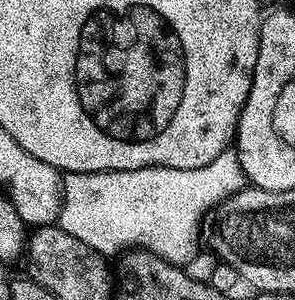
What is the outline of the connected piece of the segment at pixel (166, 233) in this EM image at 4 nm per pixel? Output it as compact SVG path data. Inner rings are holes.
M235 149L222 151L209 165L201 169L169 169L168 167L142 167L132 171L98 171L97 173L66 172L61 179L63 204L58 226L65 229L77 241L89 245L89 249L104 257L114 256L128 249L152 251L165 261L182 265L191 260L201 247L201 224L203 216L231 195L243 190L245 180Z

